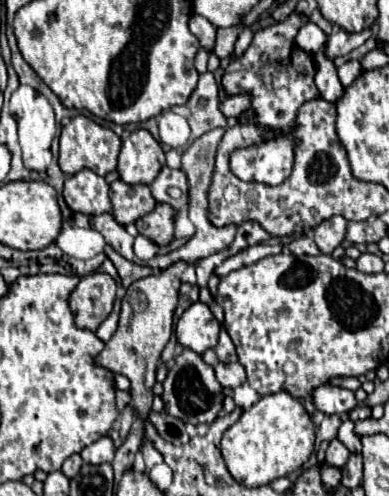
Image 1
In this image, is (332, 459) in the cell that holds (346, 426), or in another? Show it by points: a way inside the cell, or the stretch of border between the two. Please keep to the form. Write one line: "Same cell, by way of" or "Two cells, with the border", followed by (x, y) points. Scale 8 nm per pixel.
Two cells, with the border (337, 438), (339, 439), (339, 441), (342, 441), (349, 448), (349, 451), (351, 451), (352, 454)

